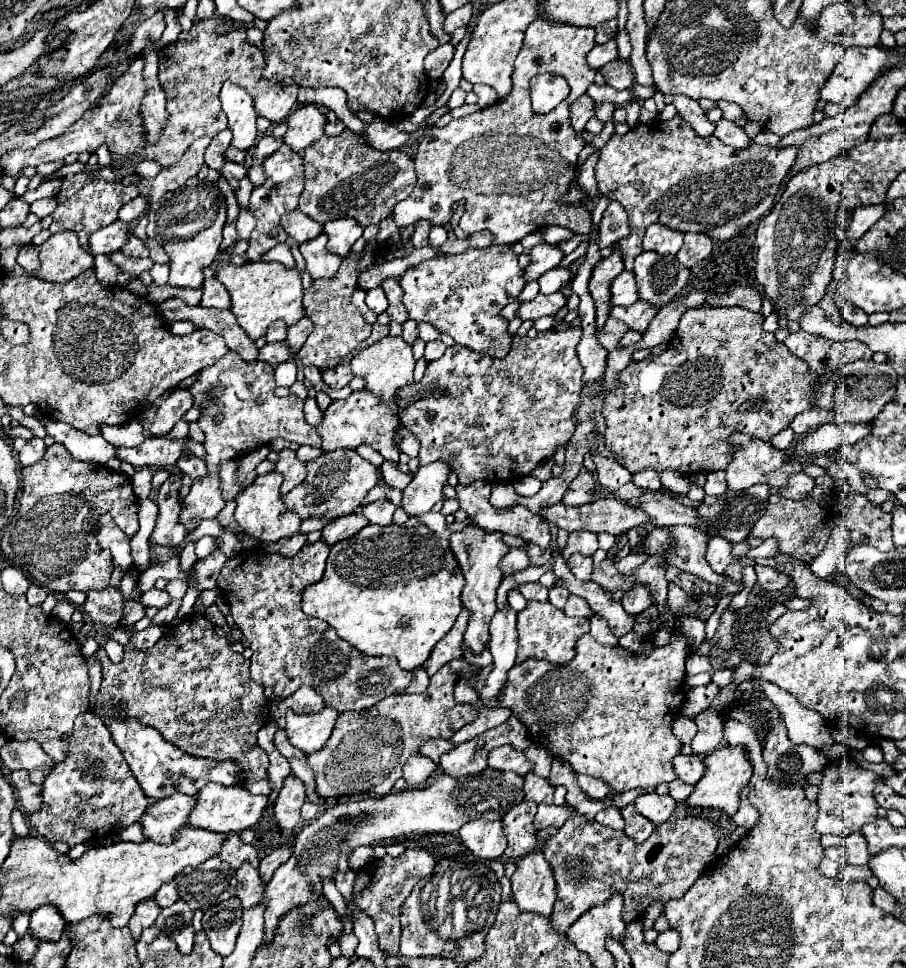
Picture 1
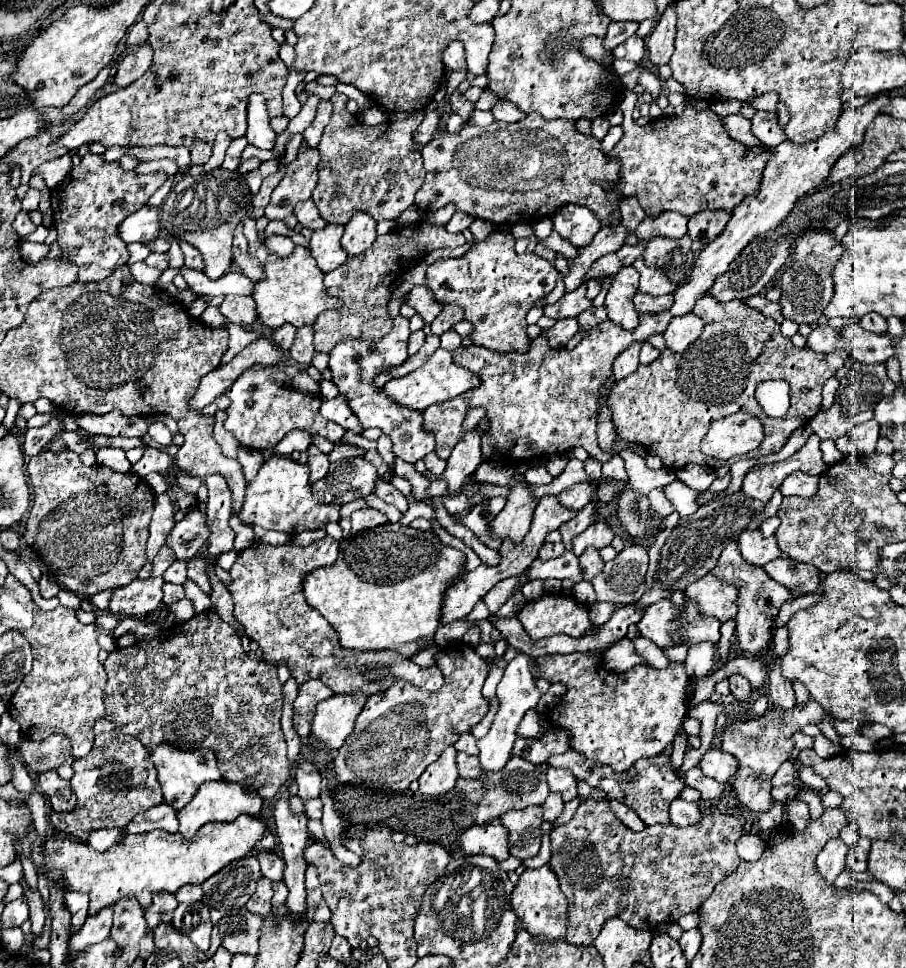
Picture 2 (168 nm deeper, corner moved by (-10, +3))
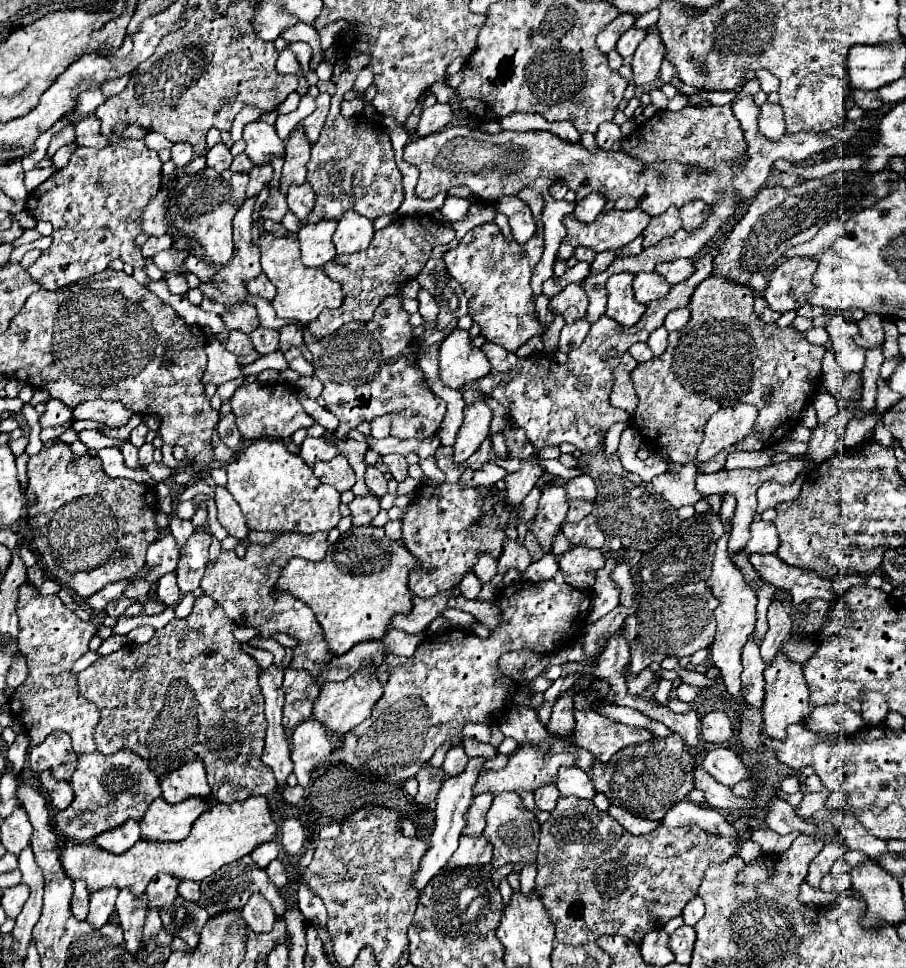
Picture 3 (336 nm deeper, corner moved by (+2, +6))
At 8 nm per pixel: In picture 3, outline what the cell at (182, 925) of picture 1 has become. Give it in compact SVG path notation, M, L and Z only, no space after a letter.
M177 897L175 903L167 907L167 911L161 911L161 919L171 935L181 937L191 949L195 949L199 943L199 931L209 919L209 913L201 905Z

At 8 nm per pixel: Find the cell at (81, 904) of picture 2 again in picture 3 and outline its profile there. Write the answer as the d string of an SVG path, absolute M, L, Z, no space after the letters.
M75 881L75 893L73 893L73 899L71 899L71 911L73 911L75 919L85 921L85 917L89 913L89 891L87 891L85 881Z

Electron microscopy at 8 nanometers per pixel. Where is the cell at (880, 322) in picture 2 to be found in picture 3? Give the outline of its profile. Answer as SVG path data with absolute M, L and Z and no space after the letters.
M865 315L859 323L859 335L855 337L855 343L863 349L873 349L883 345L885 331L883 331L883 319L879 315Z

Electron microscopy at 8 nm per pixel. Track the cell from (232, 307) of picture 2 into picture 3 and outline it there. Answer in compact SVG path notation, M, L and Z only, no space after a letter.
M243 303L243 307L231 307L231 311L225 311L223 321L229 329L237 329L243 333L253 333L259 327L259 317L255 305Z

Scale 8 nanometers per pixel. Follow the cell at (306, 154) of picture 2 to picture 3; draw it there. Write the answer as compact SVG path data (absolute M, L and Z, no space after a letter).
M297 127L289 139L287 139L287 153L285 153L285 165L281 175L281 193L287 191L291 183L303 183L307 177L307 161L309 161L311 143L303 131L303 127Z

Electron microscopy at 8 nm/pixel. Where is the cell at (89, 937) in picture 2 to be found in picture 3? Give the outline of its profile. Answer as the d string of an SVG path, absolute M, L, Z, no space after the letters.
M107 887L107 889L101 889L101 891L93 891L91 893L91 903L89 903L87 923L91 923L93 927L103 927L115 911L117 895L119 895L117 887Z

